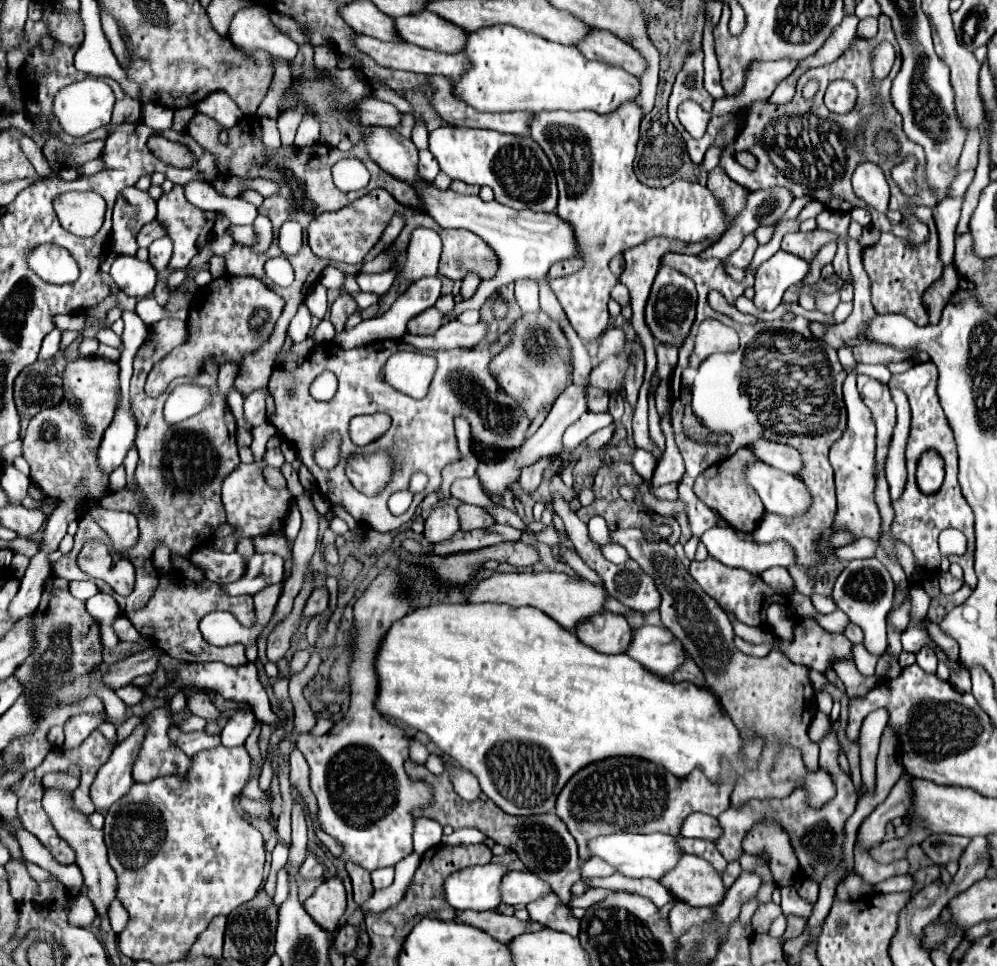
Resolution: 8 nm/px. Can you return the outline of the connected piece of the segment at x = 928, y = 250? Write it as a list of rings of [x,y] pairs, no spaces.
[[[918,207],[916,215],[930,227],[930,235],[924,243],[906,243],[902,237],[882,233],[876,245],[870,245],[862,251],[862,263],[872,281],[872,305],[878,307],[878,313],[900,313],[910,317],[916,325],[928,325],[928,309],[922,305],[918,295],[926,291],[926,285],[934,285],[940,279],[942,261],[938,259],[938,233],[932,219],[932,209]]]

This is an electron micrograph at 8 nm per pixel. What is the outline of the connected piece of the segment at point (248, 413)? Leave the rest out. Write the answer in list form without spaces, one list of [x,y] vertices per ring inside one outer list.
[[[258,389],[254,393],[250,393],[244,399],[244,419],[250,427],[258,427],[260,423],[266,423],[266,405],[264,405],[264,391],[266,389]]]

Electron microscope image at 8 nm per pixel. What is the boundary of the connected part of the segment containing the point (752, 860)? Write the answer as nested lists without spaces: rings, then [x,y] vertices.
[[[744,853],[738,861],[740,861],[742,869],[748,869],[748,871],[752,871],[752,869],[754,869],[754,871],[758,871],[758,873],[762,875],[762,879],[764,879],[764,881],[772,881],[770,869],[768,869],[768,867],[764,867],[764,865],[762,865],[762,861],[760,861],[760,859],[756,859],[754,855],[746,855],[746,853]]]

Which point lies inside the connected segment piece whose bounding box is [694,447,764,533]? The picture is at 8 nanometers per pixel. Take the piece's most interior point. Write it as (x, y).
(724, 490)

